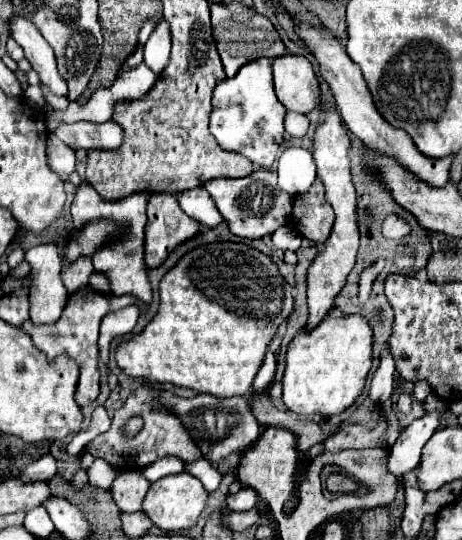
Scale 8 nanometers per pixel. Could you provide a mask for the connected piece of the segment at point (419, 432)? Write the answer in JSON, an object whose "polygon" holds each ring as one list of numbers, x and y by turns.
{"polygon":[[441,412,425,414,423,418,413,420,401,432,401,436,397,438,397,442,391,446,389,472,393,472,395,476,403,476,405,472,417,468,425,442,439,428,439,416,441,416]]}

